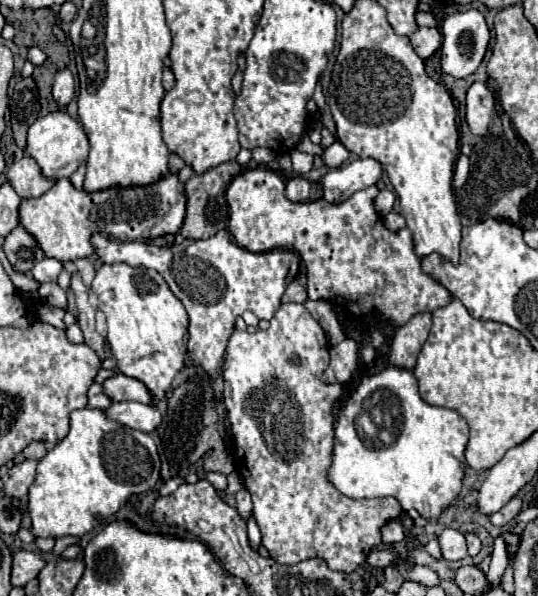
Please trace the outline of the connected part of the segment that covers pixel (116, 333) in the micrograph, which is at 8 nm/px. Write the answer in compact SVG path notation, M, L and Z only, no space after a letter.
M126 263L102 265L92 281L92 291L98 295L98 309L106 315L106 339L116 367L124 375L142 381L150 389L154 403L162 401L172 387L174 375L184 367L188 343L188 313L184 305L156 271L134 269Z

